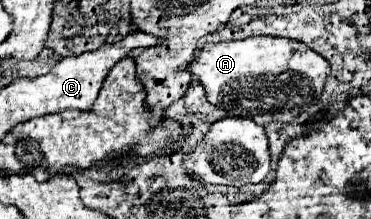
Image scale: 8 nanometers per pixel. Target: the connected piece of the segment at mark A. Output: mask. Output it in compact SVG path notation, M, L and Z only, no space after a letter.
M253 36L237 42L217 42L217 44L209 42L203 46L199 58L187 66L187 70L199 78L211 104L223 108L229 116L251 118L261 126L269 122L291 122L303 110L317 104L319 96L323 94L325 82L331 74L329 62L303 42L273 36Z

